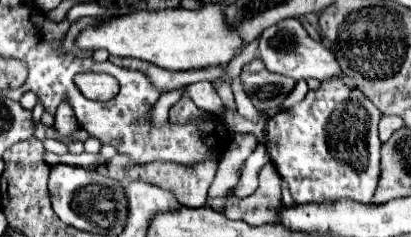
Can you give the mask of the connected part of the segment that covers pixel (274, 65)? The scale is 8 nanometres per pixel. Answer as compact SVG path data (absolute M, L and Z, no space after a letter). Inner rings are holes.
M288 18L288 20L278 22L276 26L266 28L262 32L258 50L260 50L262 62L268 66L268 70L278 72L282 76L290 76L294 80L316 78L316 80L324 82L324 80L332 80L332 78L342 76L342 68L340 68L334 52L322 40L310 38L298 18Z

